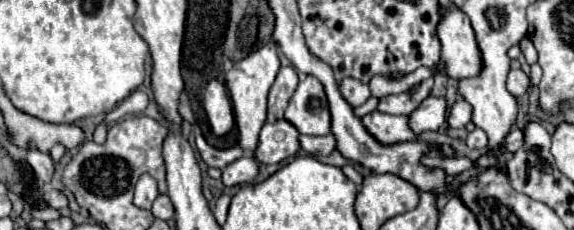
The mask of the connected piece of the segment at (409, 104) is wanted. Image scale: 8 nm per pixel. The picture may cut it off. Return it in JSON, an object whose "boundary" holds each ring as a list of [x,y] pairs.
{"boundary":[[[427,79],[421,83],[421,87],[415,93],[399,93],[399,95],[387,95],[379,99],[377,111],[389,113],[389,115],[409,115],[417,105],[431,93],[433,89],[433,79]]]}

